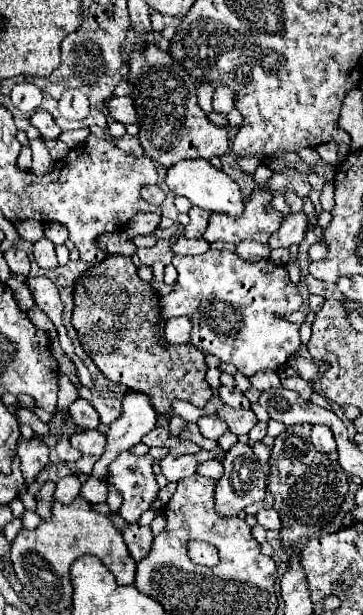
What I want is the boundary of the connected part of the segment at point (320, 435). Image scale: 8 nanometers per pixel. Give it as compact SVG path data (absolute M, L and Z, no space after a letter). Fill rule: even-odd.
M317 424L313 426L311 430L311 444L317 452L325 452L325 454L331 454L335 452L335 440L333 440L333 432L323 426L323 424Z

